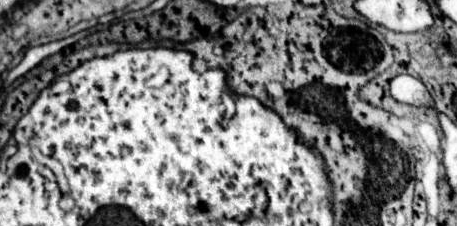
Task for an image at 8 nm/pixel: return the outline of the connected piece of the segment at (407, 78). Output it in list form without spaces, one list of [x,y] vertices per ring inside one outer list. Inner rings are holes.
[[[401,73],[395,75],[389,81],[391,87],[391,97],[399,103],[405,105],[415,105],[415,107],[427,107],[427,109],[435,109],[435,101],[431,99],[431,93],[427,91],[427,87],[413,75]]]

